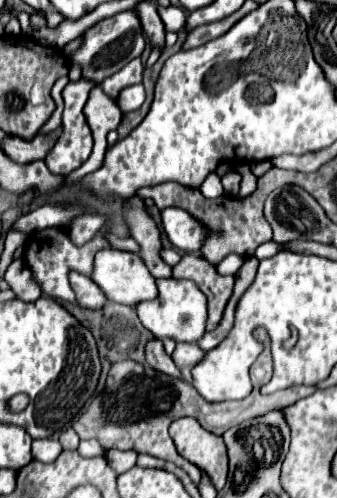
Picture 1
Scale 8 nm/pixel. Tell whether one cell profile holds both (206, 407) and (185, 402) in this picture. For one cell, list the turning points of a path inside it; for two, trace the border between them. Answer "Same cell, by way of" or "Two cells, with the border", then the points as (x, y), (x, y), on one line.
Same cell, by way of (195, 402)

